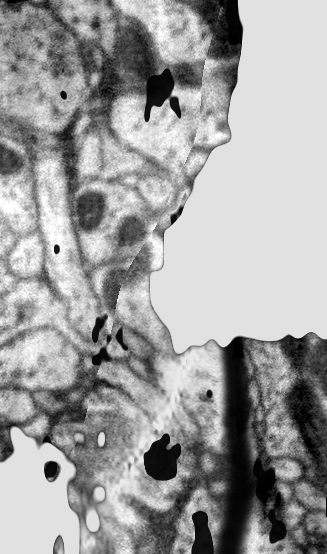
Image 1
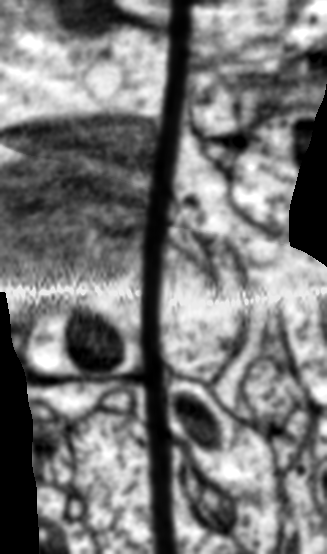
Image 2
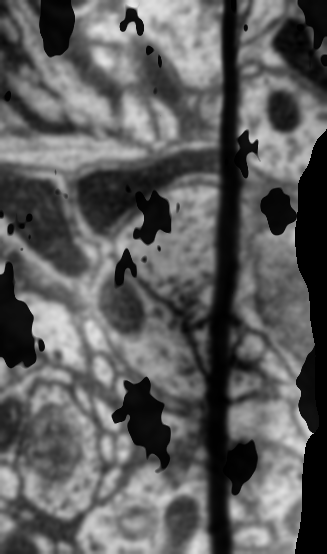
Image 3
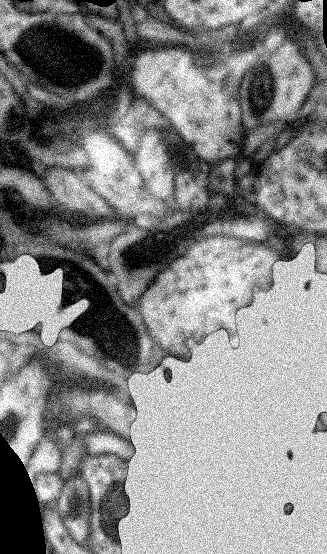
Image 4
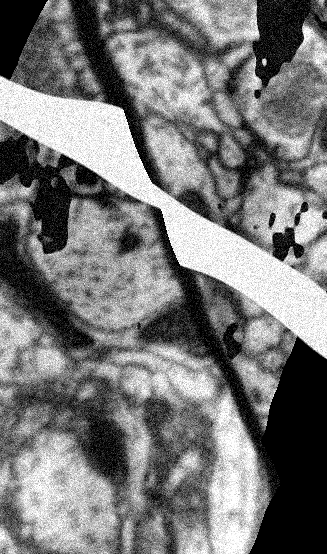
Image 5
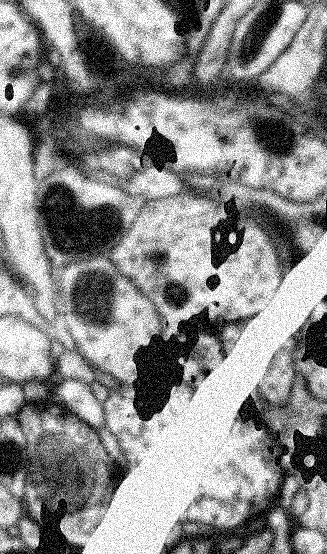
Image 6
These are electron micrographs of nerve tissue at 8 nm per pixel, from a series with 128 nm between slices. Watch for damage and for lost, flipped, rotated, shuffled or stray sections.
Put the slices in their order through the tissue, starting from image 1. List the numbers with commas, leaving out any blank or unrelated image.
1, 6, 5, 3, 4, 2

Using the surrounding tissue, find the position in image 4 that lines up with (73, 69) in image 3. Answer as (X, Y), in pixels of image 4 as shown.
(83, 144)

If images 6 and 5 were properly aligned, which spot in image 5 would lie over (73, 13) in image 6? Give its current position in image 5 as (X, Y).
(122, 515)

